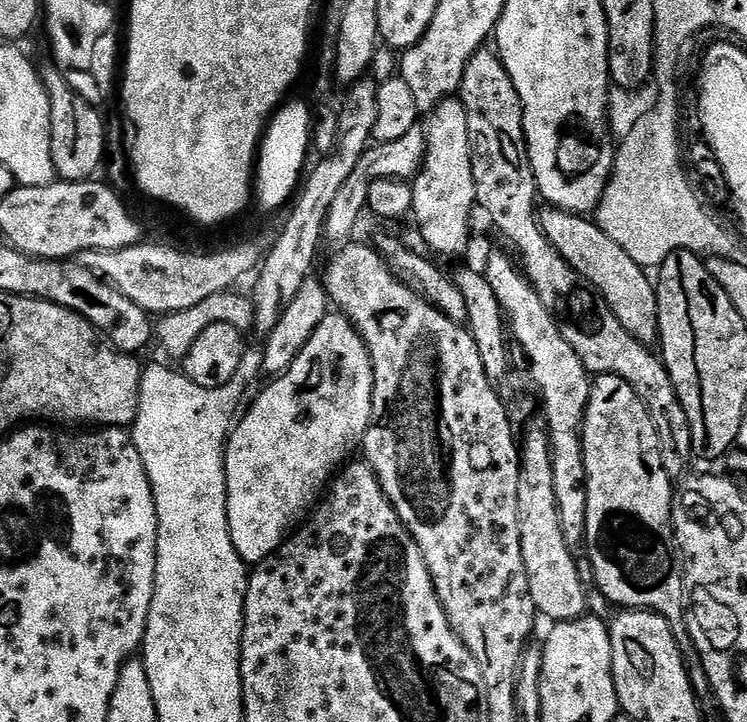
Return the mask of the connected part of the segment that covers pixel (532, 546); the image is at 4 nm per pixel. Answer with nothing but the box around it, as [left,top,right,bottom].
[518,426,587,622]

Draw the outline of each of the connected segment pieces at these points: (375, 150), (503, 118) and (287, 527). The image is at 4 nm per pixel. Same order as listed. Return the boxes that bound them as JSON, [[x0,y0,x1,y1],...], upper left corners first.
[[324,122,428,246],[458,46,694,478],[224,314,372,566]]

